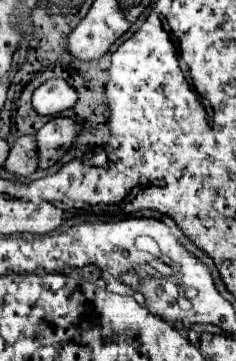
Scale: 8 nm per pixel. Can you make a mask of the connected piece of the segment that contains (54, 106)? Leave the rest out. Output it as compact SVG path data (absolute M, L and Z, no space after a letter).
M50 78L32 96L32 106L42 116L52 116L72 108L78 100L76 90L64 78Z

